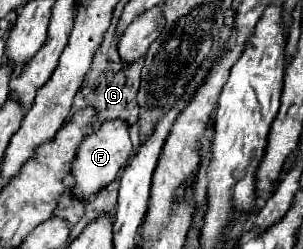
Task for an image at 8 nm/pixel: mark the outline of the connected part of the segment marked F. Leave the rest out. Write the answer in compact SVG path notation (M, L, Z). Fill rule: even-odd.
M105 121L105 125L101 125L97 131L89 133L83 139L83 145L79 145L75 165L71 165L71 175L75 179L75 185L73 185L75 197L89 199L91 195L95 195L103 187L107 187L117 177L117 171L121 167L125 167L125 163L133 157L133 153L135 153L135 149L129 139L129 127L127 127L127 123L123 125L123 121Z

